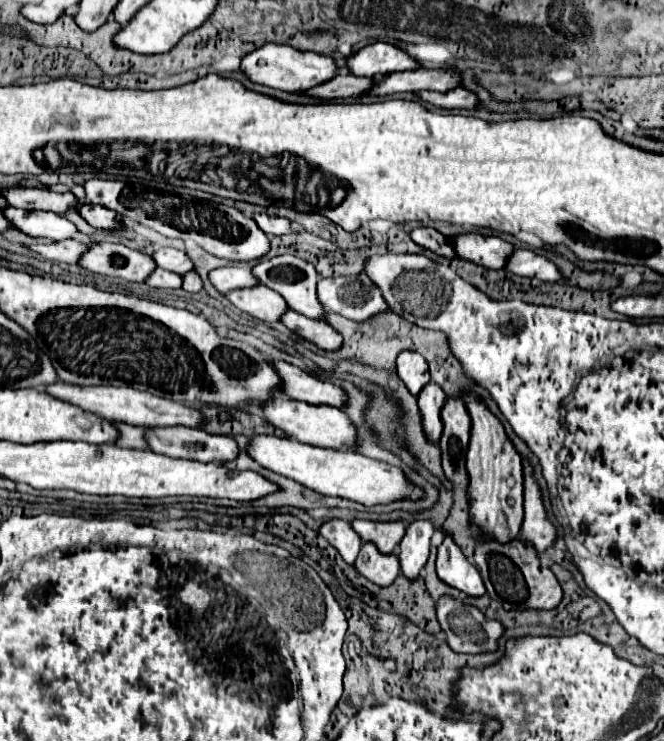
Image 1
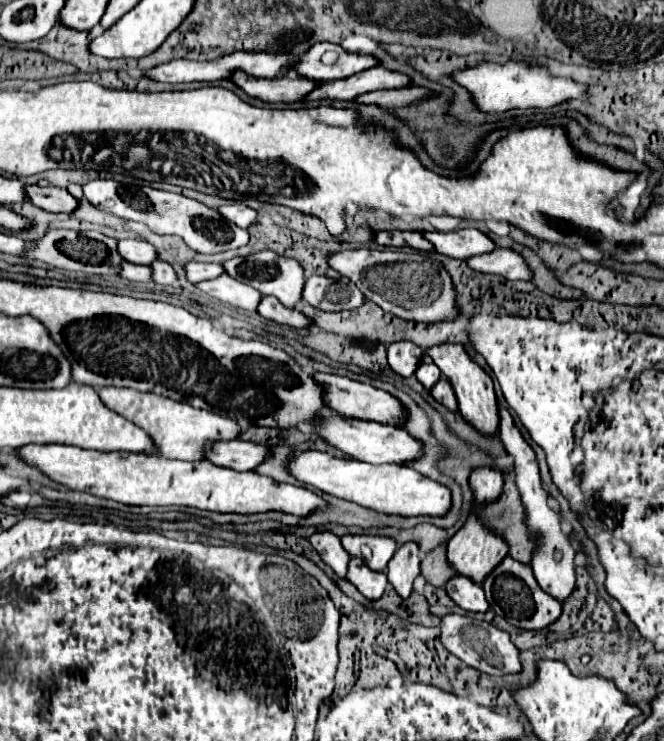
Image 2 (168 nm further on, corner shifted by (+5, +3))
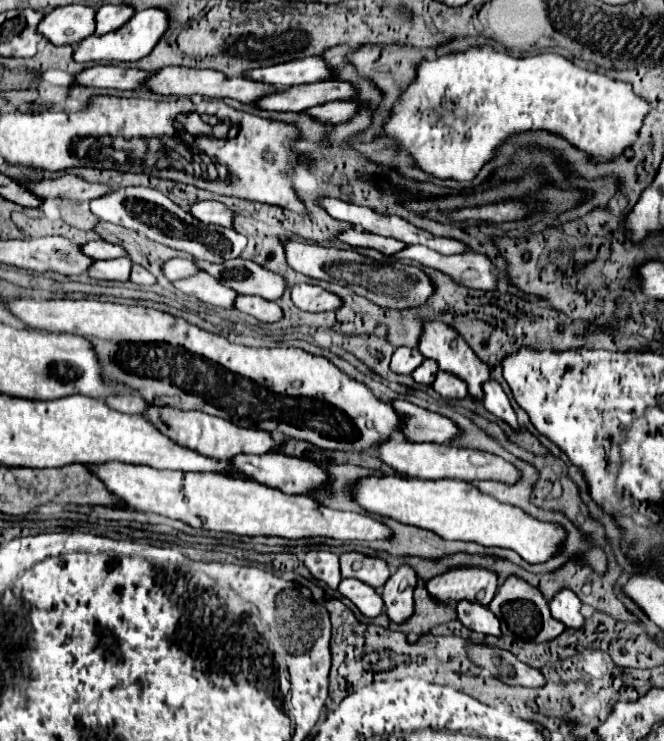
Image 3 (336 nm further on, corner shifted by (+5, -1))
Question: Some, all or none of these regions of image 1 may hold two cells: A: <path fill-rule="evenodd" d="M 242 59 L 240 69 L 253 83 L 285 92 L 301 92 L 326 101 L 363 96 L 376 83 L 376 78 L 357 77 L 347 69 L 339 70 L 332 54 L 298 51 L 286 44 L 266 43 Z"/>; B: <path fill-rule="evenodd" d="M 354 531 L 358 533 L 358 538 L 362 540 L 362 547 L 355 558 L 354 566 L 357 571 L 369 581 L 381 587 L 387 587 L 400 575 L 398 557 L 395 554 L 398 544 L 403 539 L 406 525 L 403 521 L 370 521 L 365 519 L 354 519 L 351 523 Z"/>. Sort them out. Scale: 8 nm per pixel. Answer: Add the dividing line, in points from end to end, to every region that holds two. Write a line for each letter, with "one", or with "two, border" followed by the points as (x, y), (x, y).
A: two, border (340, 70), (329, 80), (312, 86), (304, 92)
B: two, border (362, 542), (371, 542), (383, 553), (394, 553)

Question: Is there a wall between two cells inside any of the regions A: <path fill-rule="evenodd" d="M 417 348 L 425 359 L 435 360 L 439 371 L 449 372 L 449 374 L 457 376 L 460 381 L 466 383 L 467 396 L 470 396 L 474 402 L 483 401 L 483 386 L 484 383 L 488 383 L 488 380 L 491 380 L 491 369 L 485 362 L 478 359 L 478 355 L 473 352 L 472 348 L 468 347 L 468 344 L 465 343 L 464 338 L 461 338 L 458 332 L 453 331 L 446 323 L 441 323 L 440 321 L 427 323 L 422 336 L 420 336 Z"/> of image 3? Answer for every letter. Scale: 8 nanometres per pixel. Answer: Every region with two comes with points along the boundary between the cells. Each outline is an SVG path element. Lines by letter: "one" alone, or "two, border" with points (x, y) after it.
A: one

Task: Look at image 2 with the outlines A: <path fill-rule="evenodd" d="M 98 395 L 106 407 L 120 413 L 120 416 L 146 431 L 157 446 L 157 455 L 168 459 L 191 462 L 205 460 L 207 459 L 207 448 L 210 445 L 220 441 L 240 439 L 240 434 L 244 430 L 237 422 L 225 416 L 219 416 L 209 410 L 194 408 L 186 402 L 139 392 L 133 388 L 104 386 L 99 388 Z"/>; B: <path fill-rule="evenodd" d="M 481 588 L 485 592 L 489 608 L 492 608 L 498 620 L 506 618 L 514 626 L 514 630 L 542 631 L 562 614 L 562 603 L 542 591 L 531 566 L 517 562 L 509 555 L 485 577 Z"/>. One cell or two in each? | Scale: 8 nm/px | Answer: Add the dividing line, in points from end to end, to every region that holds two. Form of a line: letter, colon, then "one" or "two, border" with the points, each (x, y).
A: one
B: one

